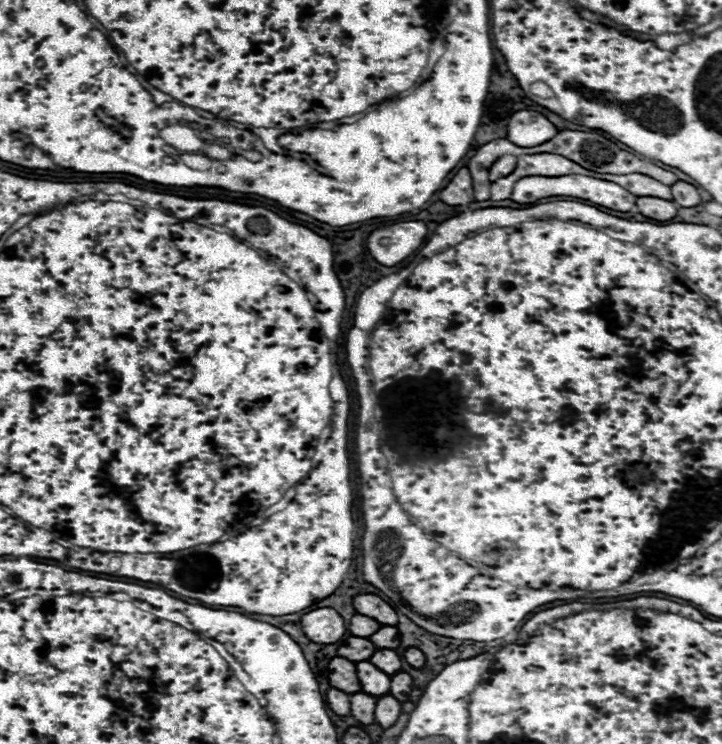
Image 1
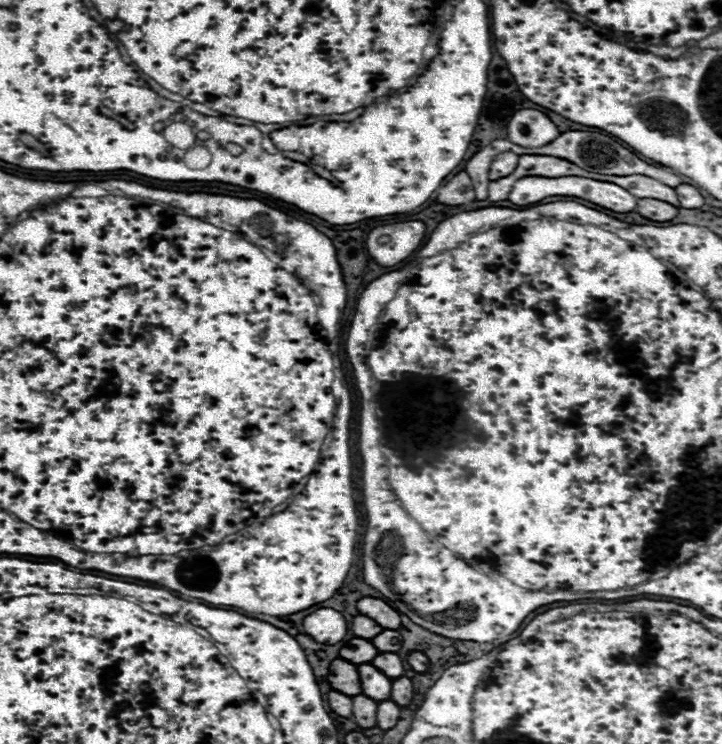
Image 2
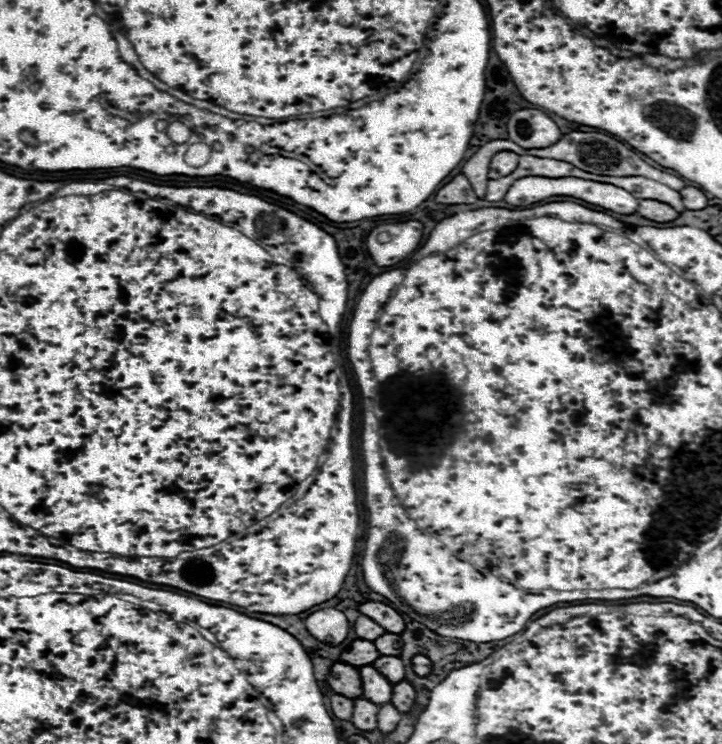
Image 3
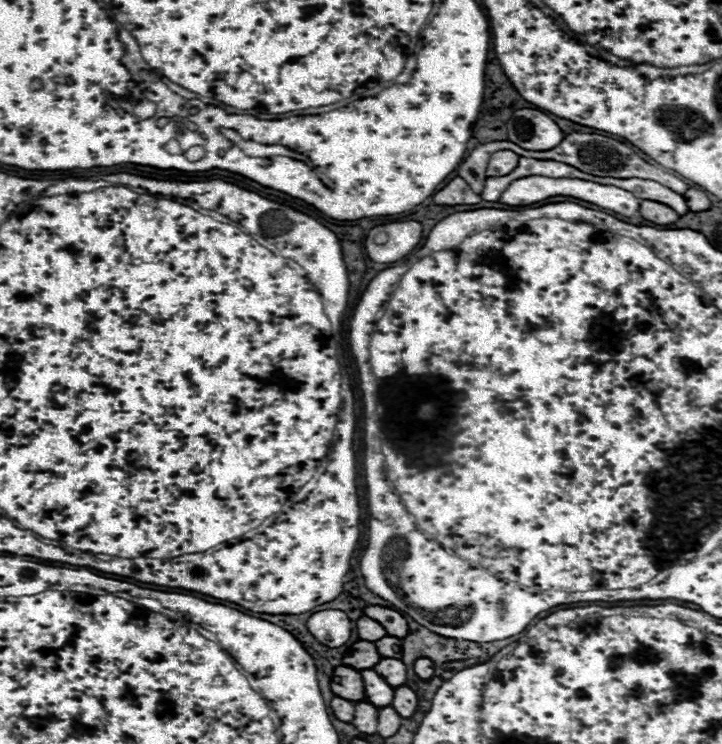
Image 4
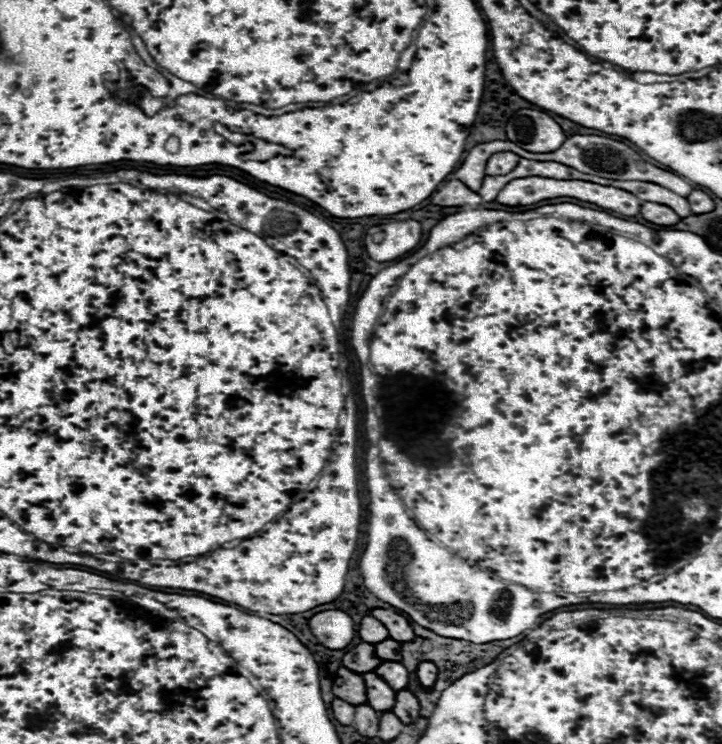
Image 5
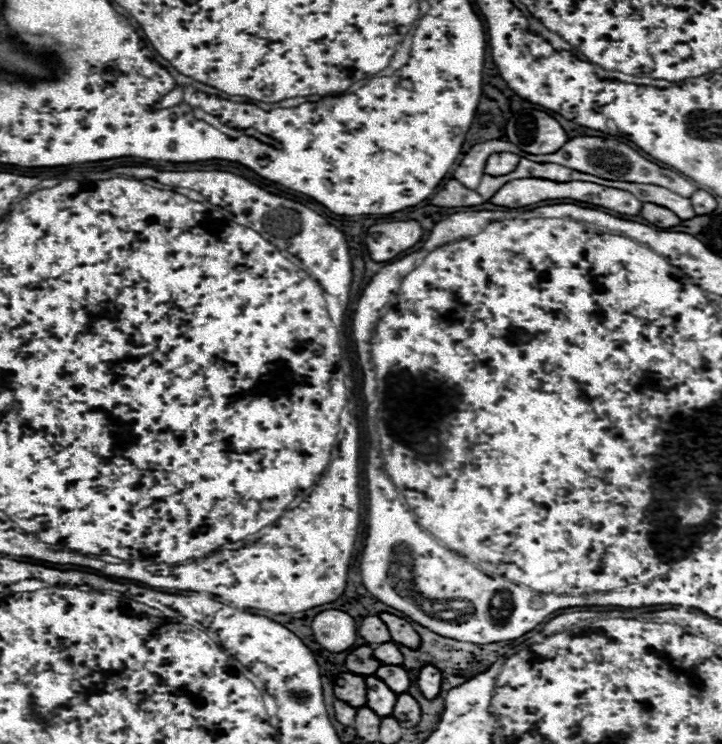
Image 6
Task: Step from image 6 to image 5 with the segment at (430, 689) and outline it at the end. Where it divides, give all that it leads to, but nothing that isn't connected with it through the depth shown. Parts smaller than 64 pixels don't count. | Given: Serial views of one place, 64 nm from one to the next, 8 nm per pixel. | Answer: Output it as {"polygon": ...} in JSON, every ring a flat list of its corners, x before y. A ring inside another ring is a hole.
{"polygon":[[422,662,418,666,418,680,424,688,432,688,436,684,436,678,438,678,438,668,432,664,432,662]]}

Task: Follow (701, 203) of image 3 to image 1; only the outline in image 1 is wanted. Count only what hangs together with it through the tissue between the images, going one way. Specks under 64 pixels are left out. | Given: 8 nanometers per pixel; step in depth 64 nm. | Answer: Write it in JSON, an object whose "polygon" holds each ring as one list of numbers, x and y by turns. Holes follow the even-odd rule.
{"polygon":[[678,180,672,186,672,196,674,196,674,202,680,204,680,206,696,206,696,204,702,202,698,190,692,184,682,182,682,180]]}

